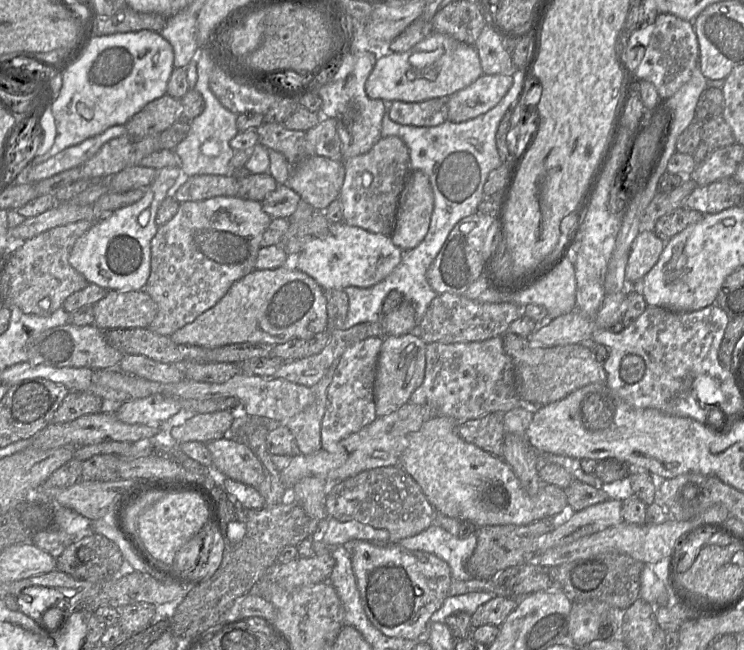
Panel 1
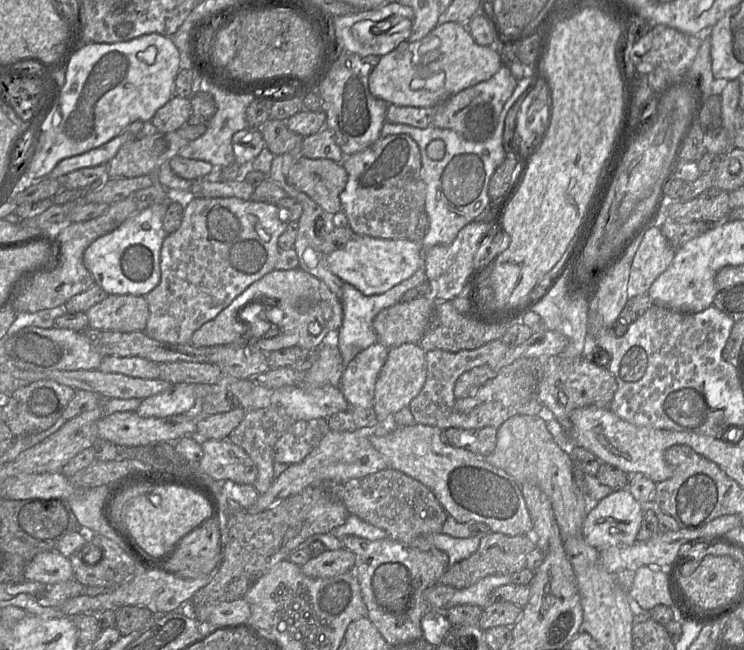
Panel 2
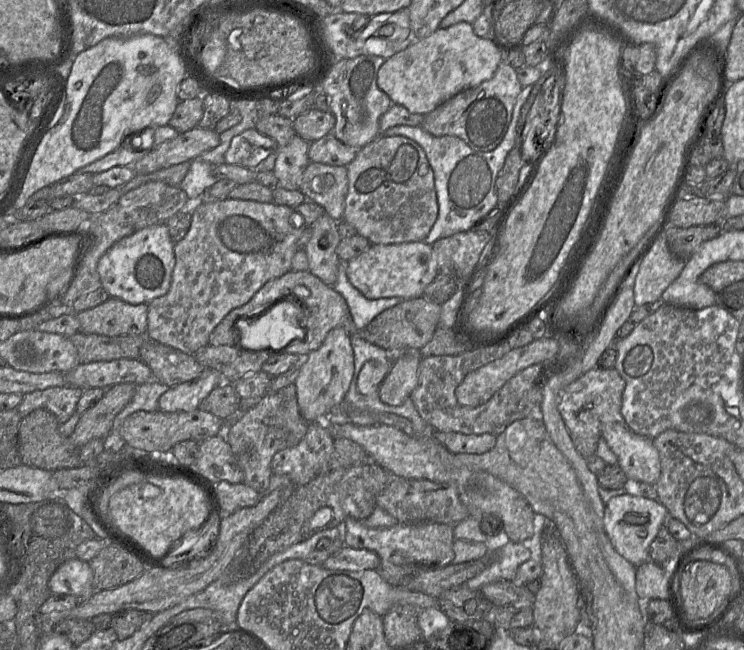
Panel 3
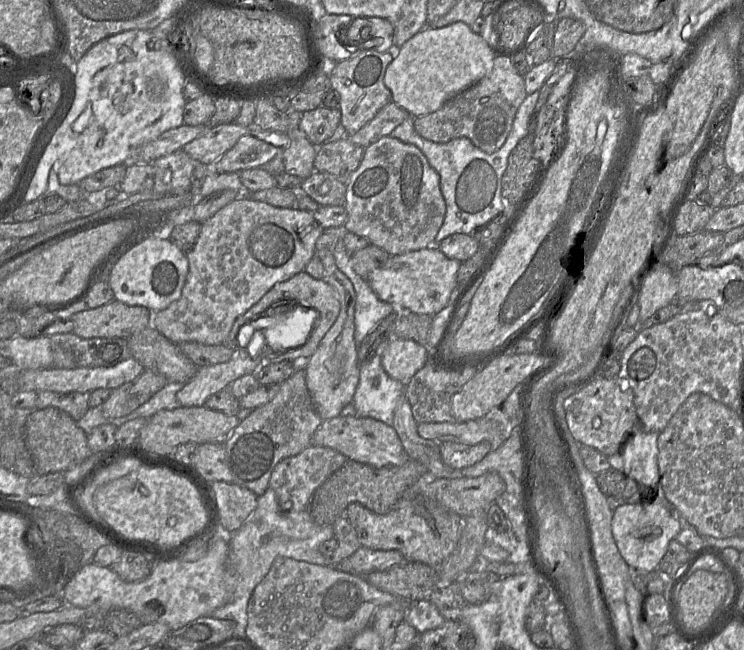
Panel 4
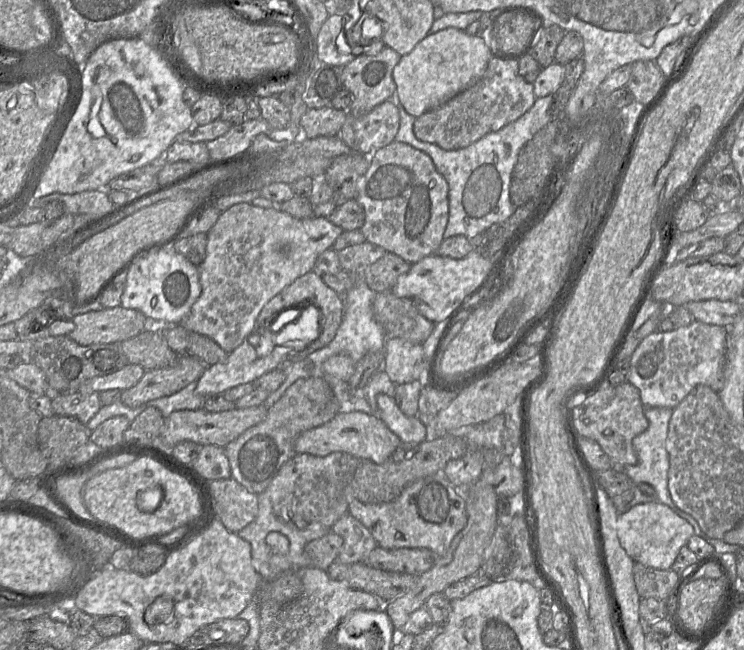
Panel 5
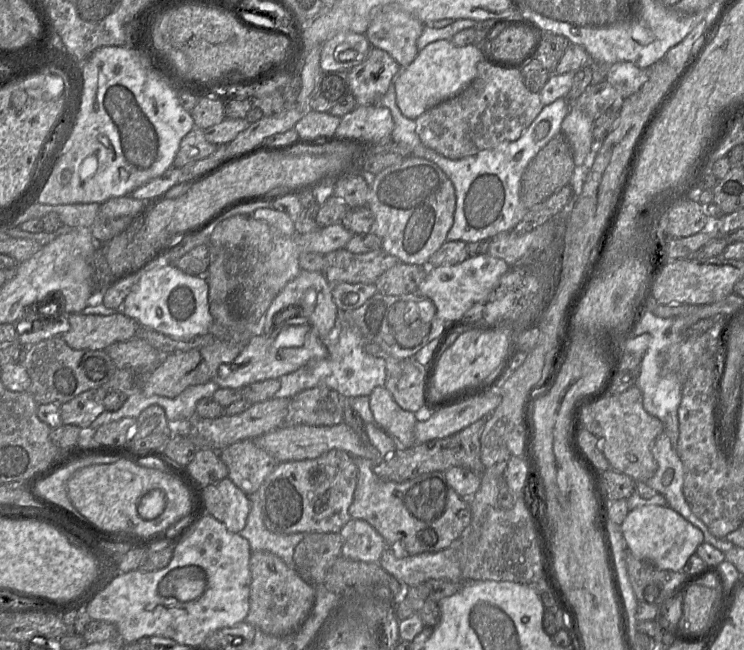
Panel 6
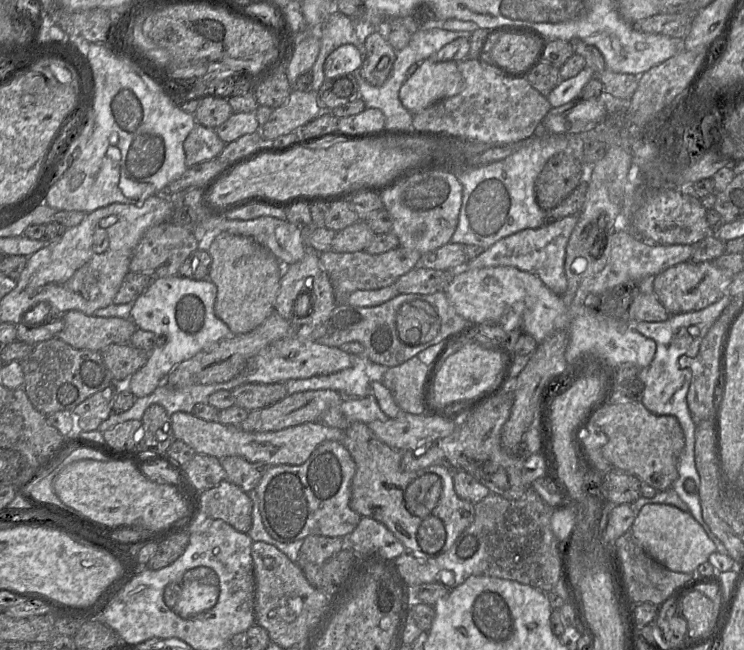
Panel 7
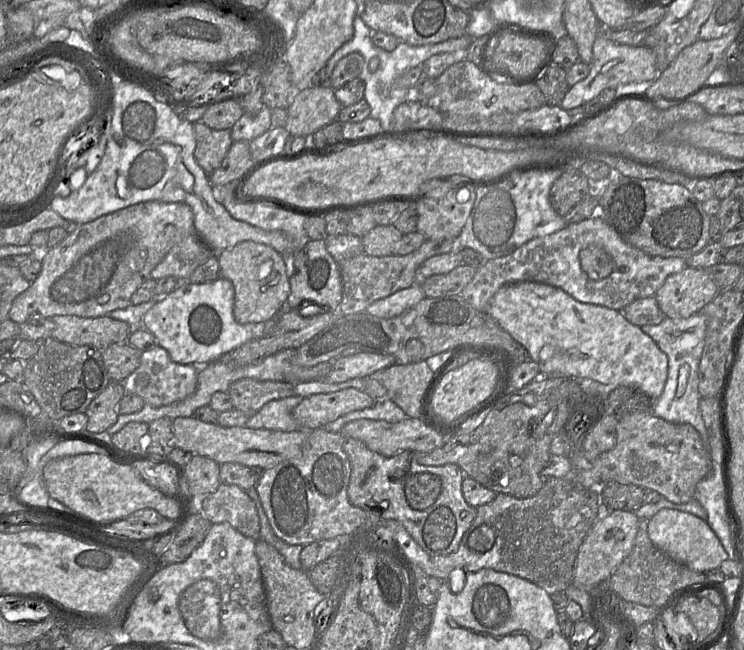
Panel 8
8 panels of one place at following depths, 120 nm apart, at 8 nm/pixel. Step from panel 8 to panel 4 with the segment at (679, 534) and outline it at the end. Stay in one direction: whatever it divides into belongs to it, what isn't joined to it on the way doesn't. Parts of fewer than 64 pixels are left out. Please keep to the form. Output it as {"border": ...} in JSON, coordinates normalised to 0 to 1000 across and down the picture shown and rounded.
{"border":[[[888,774],[837,775],[824,786],[825,831],[835,855],[851,878],[880,878],[901,832],[917,814],[914,803]]]}

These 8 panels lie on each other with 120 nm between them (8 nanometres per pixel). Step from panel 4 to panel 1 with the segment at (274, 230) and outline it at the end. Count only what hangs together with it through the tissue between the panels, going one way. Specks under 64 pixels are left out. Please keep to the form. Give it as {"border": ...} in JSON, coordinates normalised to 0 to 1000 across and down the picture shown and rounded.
{"border":[[[290,302],[270,309],[242,312],[238,328],[211,351],[202,374],[202,422],[194,446],[210,466],[211,483],[199,505],[215,515],[228,517],[286,472],[316,432],[343,414],[352,363],[364,338],[366,335],[352,322],[351,311],[319,302]]]}

